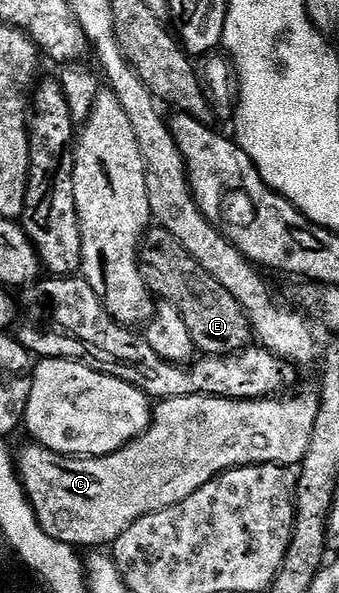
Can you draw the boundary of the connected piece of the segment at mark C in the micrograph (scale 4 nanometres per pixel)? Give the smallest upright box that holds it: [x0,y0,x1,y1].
[16,389,318,547]

